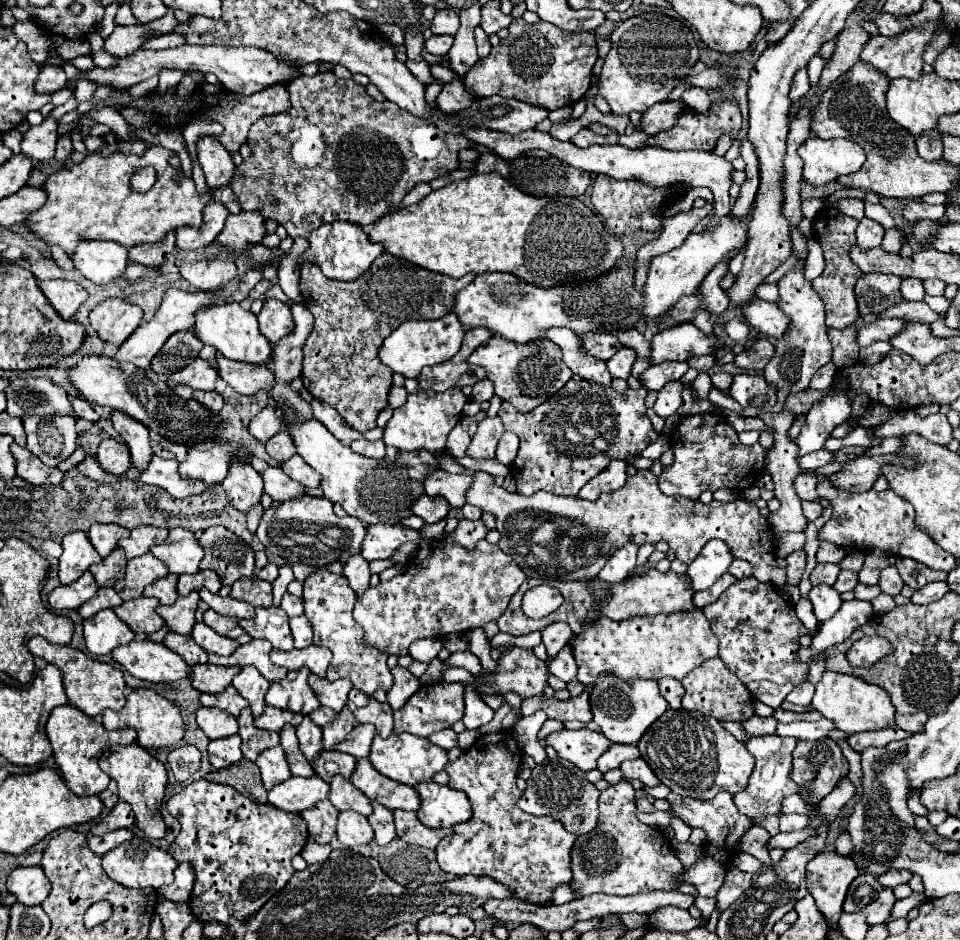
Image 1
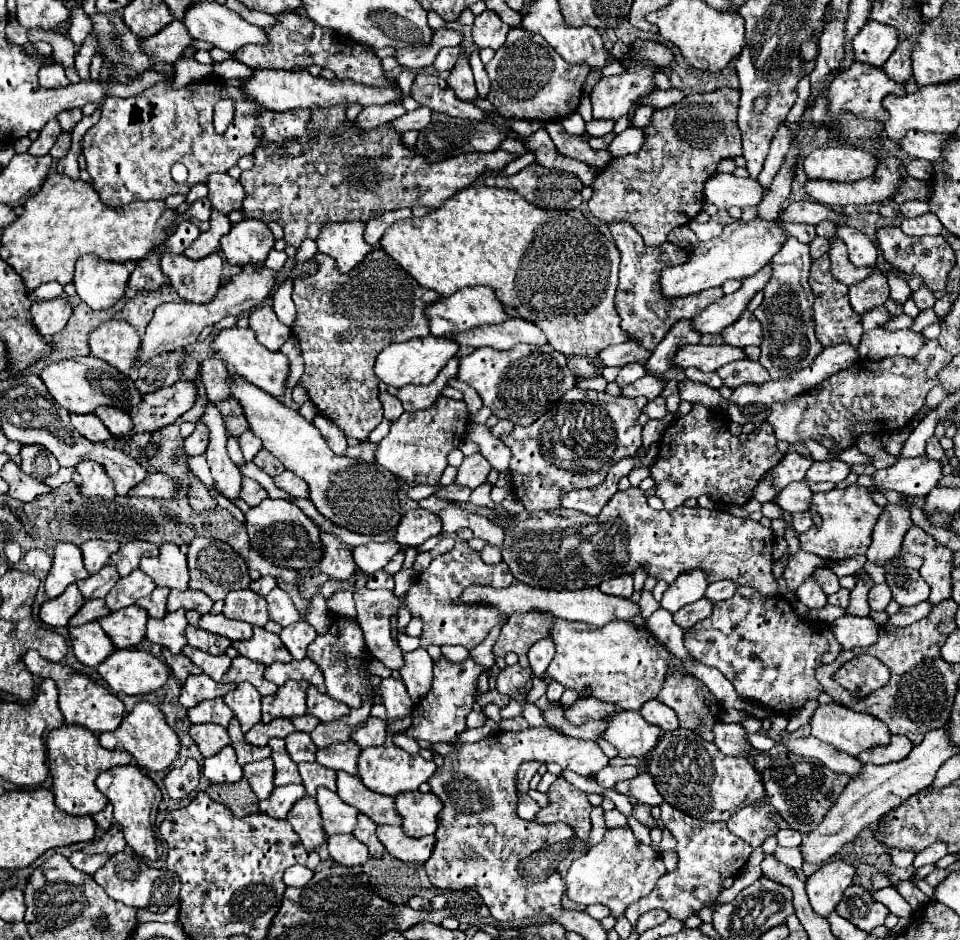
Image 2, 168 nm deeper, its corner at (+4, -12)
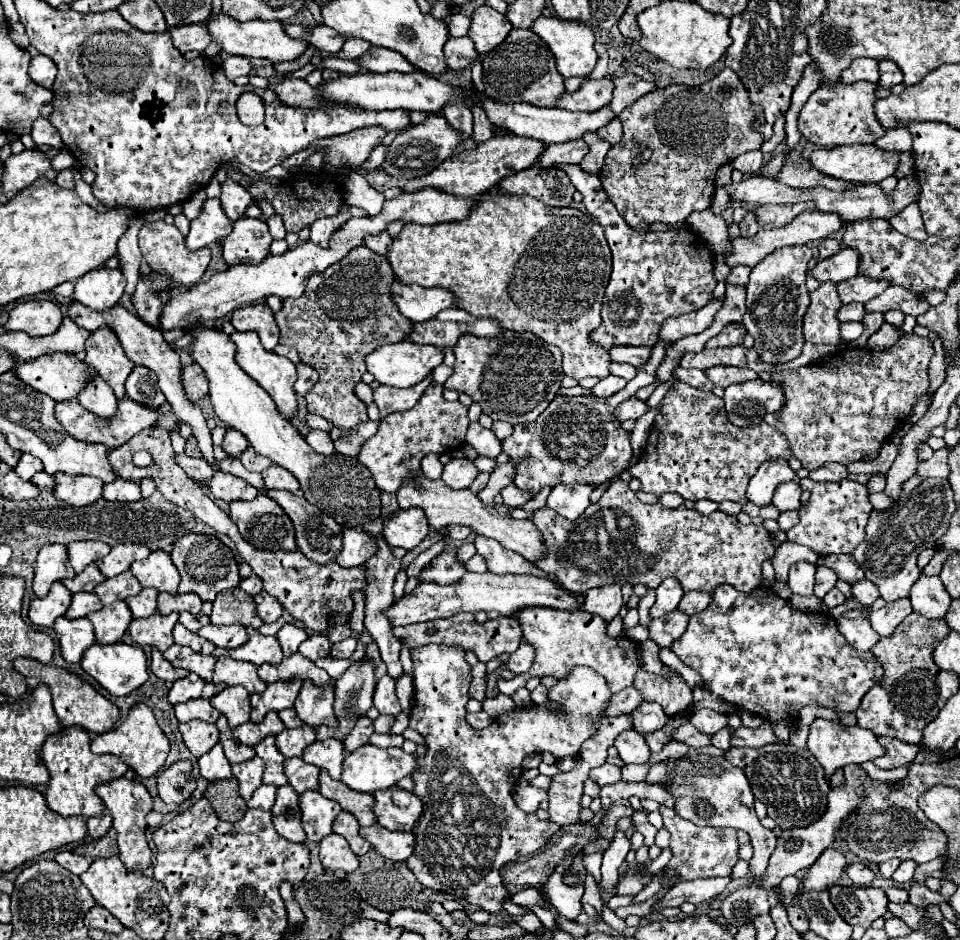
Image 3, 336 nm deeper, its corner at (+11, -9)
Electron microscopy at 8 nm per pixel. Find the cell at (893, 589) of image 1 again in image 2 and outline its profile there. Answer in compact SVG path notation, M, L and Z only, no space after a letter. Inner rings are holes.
M875 584L869 590L869 606L871 610L885 610L885 606L891 602L891 590L887 584Z

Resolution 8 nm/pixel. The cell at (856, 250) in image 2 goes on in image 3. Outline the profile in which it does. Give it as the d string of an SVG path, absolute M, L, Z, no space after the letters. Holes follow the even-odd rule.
M842 247L840 253L832 255L830 259L820 261L812 269L812 275L820 283L824 283L824 281L840 283L840 281L856 277L858 275L858 265L860 265L860 255L852 247Z

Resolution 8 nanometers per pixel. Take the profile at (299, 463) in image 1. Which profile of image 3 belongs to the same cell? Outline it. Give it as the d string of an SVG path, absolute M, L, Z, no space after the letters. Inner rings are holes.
M270 465L262 473L262 479L264 479L264 485L268 489L284 489L284 491L290 491L290 493L300 491L296 477L290 471L284 471L284 467L280 467L280 465Z

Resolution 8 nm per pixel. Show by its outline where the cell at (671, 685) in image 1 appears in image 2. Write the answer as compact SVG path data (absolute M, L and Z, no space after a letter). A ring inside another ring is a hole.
M657 698L649 700L647 704L643 704L643 708L639 712L641 712L641 716L649 724L659 726L663 732L673 732L673 730L679 728L679 722L677 722L675 712L671 708L667 708L663 702L659 702Z

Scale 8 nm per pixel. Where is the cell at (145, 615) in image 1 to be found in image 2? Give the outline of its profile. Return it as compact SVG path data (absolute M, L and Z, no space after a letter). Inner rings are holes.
M133 604L111 612L109 616L99 618L97 622L117 648L133 648L145 638L147 618L147 612L141 606Z

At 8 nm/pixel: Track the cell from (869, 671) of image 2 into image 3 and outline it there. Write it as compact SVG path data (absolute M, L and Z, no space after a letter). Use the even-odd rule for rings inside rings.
M720 585L714 591L712 603L704 611L690 617L686 633L674 641L670 649L702 675L706 687L712 689L714 695L744 711L756 713L770 723L794 723L798 709L804 705L822 705L830 709L840 705L840 711L854 713L864 693L884 675L882 665L874 661L872 653L856 651L844 641L842 633L836 629L836 621L830 615L800 613L766 587L752 593L740 593L732 585Z

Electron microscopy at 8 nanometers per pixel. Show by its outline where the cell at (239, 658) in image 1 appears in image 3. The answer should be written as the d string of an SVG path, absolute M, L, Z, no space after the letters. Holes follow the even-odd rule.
M218 657L214 667L214 683L242 685L248 689L248 693L264 693L266 689L266 683L256 673L256 665L236 661L232 657Z

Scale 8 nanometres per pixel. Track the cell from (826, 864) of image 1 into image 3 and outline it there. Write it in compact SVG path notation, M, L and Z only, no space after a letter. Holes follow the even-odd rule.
M826 849L820 855L820 861L812 865L804 875L804 889L808 891L826 891L838 883L840 875L846 869L846 857L836 849Z

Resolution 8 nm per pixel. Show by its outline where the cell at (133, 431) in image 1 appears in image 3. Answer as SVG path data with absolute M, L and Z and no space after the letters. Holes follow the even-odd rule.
M96 377L96 381L92 381L92 385L88 385L88 389L82 389L78 401L84 409L88 409L94 415L104 417L104 419L114 417L118 411L118 399L116 399L112 387L102 377Z

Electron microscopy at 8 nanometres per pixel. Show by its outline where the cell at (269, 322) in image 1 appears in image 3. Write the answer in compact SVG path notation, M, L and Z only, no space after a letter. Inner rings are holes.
M266 303L246 305L234 311L232 325L236 331L256 331L264 349L272 351L278 345L280 329L274 321L274 313Z

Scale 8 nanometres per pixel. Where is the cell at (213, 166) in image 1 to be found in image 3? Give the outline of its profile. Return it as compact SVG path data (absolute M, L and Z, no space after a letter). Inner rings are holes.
M230 177L224 183L220 183L220 189L222 189L220 203L230 221L240 219L244 215L246 207L254 203L252 197L248 197L248 191L244 187L240 187L240 183L232 181Z

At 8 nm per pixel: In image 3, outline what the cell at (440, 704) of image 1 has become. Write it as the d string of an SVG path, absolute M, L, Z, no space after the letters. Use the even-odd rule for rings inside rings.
M422 645L412 649L412 663L416 695L414 707L410 711L410 729L424 735L428 753L424 757L418 757L420 765L412 775L416 783L414 793L422 799L424 811L414 829L416 849L406 863L424 887L444 891L454 897L464 897L468 903L478 905L488 913L500 913L504 901L512 897L500 879L502 865L518 859L520 855L540 851L550 841L550 837L560 831L560 825L552 821L540 821L536 815L524 813L512 797L514 785L520 779L524 757L532 753L552 753L556 759L568 755L576 757L582 743L594 733L596 717L604 713L612 691L608 689L604 677L600 677L596 671L588 667L576 667L564 681L558 681L548 691L550 701L570 701L570 715L554 717L546 713L544 705L530 705L514 709L483 730L476 731L466 723L464 705L470 697L468 691L472 683L472 667L464 659L464 649L448 645Z

